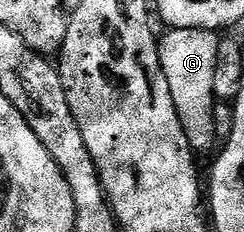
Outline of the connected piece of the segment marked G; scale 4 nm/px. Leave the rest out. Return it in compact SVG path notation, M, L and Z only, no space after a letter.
M169 29L160 36L157 48L159 61L163 65L163 77L167 77L167 86L171 88L171 101L175 101L175 113L183 125L183 133L187 133L187 141L193 146L194 152L209 151L217 139L217 115L213 112L215 100L215 61L219 57L221 39L218 32L203 29Z

